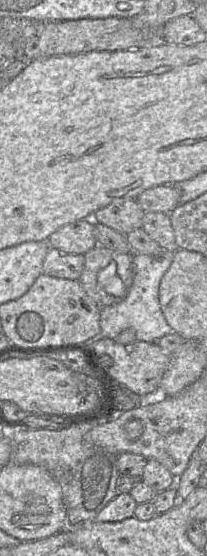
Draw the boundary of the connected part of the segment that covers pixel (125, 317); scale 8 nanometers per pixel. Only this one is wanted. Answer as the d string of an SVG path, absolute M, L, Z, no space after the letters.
M164 251L159 257L134 254L133 282L126 298L120 303L101 308L101 336L114 339L126 329L134 329L136 340L153 343L163 336L175 333L165 319L159 302L161 279L168 271L175 252Z

